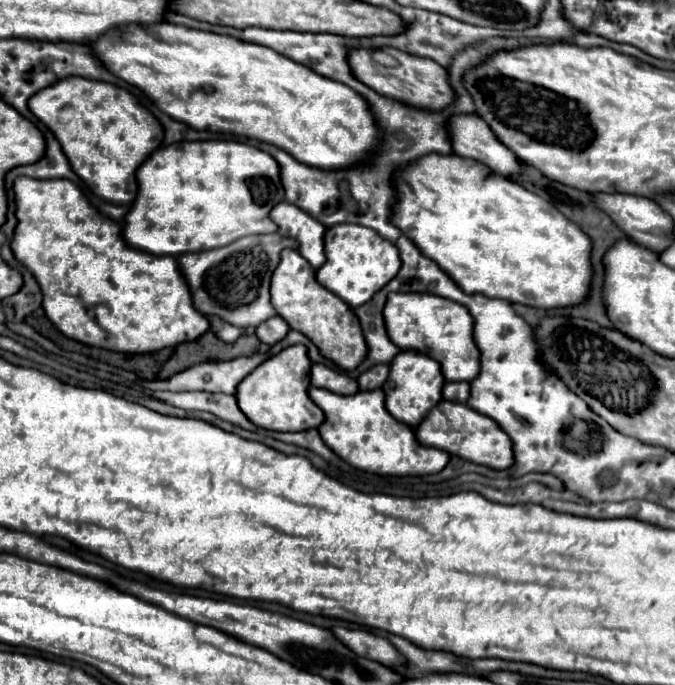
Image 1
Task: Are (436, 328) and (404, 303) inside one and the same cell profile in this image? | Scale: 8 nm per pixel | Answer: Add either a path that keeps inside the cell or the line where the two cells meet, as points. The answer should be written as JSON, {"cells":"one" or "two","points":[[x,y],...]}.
{"cells":"one","points":[[422,312]]}

